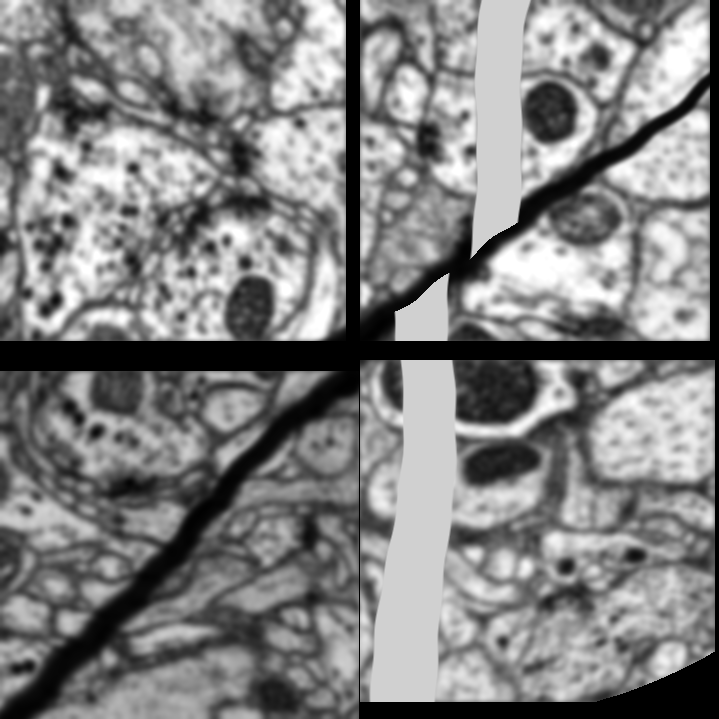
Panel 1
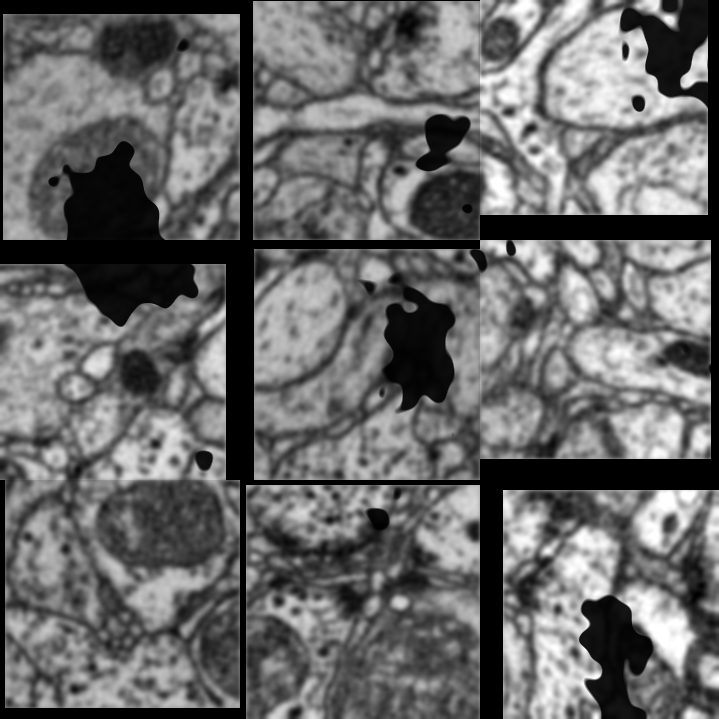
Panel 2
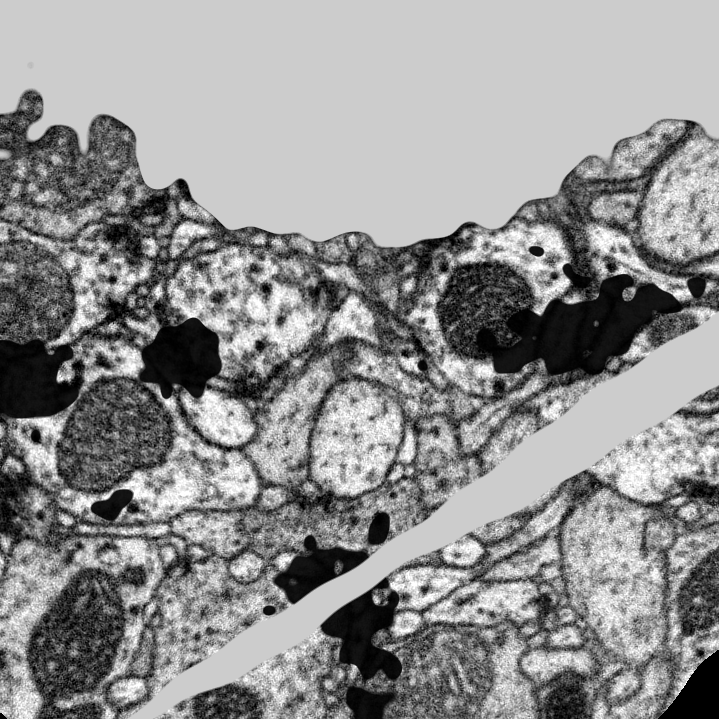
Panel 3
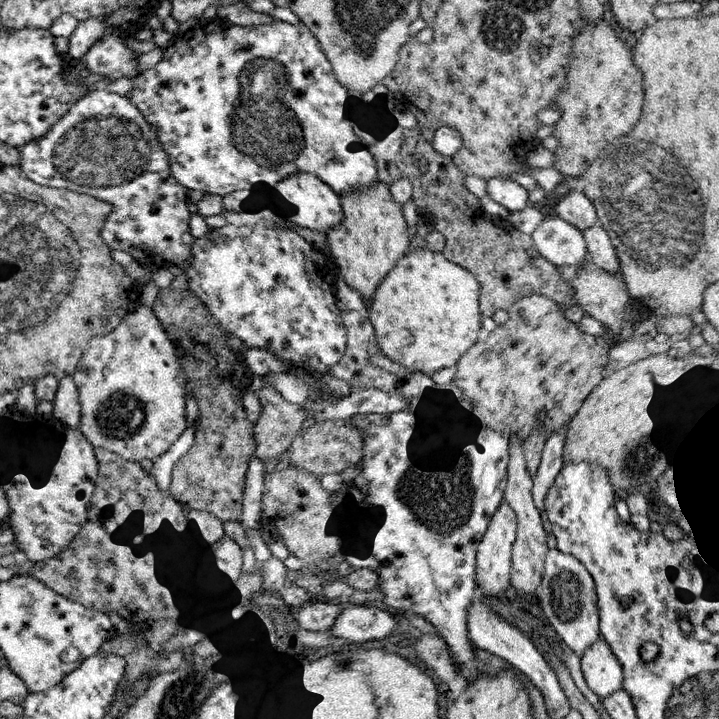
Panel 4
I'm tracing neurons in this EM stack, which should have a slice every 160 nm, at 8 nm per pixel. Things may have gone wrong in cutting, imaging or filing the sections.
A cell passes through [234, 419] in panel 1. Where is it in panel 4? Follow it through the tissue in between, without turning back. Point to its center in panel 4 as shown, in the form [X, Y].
[304, 201]

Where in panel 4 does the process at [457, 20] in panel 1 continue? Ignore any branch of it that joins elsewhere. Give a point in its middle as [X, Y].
[43, 635]

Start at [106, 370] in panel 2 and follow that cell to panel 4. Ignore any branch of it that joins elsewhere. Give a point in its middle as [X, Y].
[505, 193]

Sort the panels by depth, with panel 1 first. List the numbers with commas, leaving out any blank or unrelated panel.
1, 2, 3, 4

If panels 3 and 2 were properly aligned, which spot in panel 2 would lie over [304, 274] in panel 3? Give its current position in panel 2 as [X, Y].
[394, 450]

